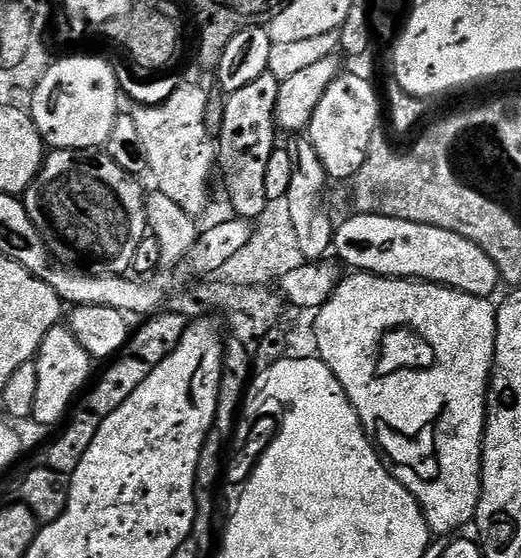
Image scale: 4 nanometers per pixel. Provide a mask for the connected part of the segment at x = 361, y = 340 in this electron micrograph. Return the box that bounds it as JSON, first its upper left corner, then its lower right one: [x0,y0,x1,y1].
[315,271,496,534]

